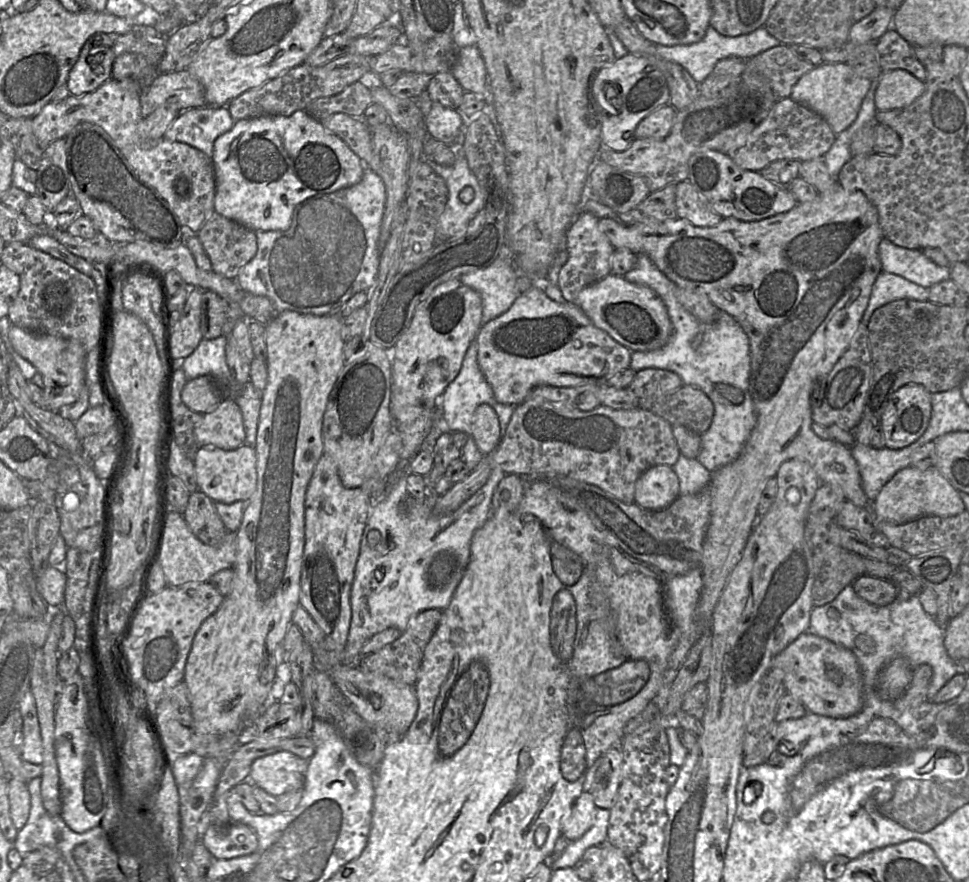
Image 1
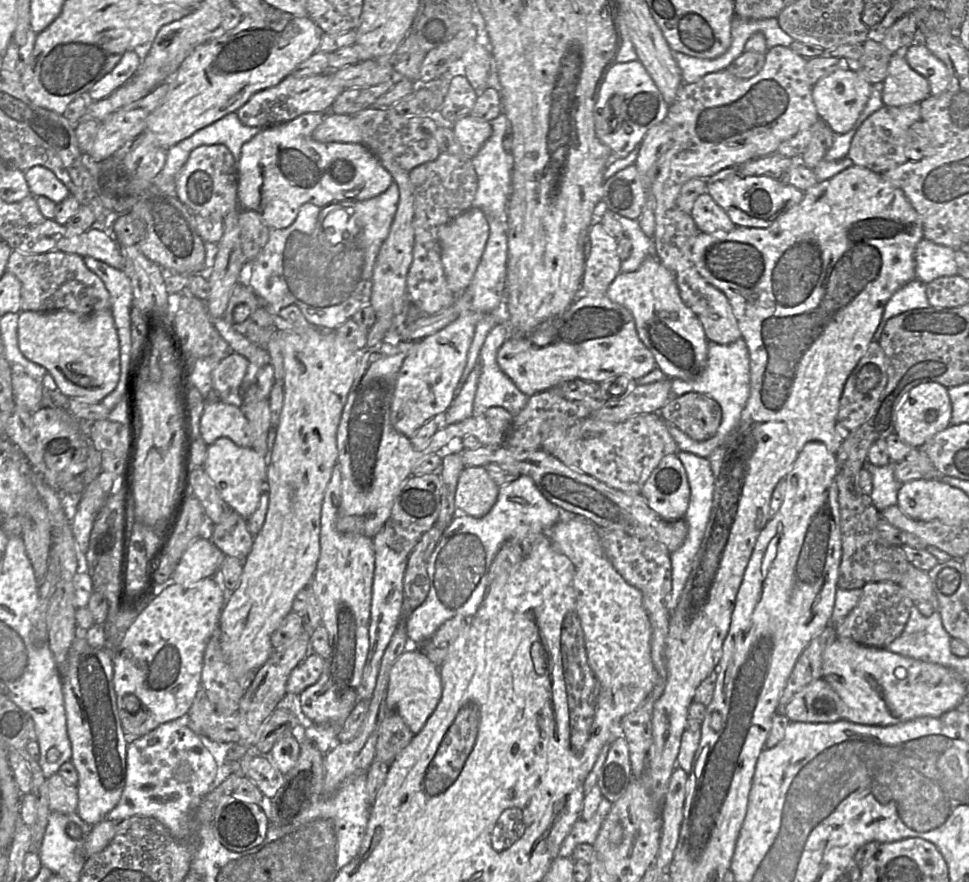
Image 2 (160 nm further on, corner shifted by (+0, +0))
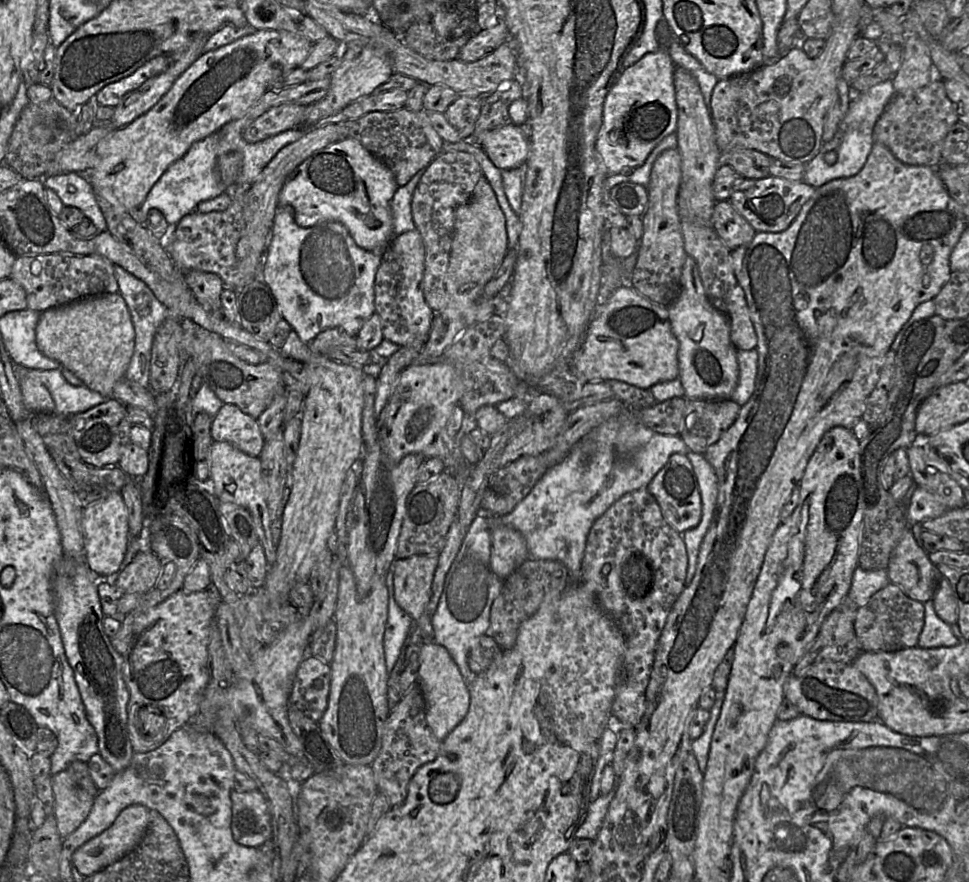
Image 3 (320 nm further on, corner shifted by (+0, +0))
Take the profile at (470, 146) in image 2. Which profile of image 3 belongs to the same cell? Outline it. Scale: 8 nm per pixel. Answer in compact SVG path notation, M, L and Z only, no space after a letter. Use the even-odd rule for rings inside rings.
M516 125L486 131L476 143L501 170L523 168L529 155L529 139Z

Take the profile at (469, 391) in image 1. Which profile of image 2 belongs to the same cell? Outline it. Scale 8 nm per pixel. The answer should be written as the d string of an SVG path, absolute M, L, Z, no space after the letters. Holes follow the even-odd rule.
M498 323L490 330L481 347L481 373L473 402L473 416L484 413L490 407L499 406L514 418L529 399L497 363L497 352L509 336L509 327Z

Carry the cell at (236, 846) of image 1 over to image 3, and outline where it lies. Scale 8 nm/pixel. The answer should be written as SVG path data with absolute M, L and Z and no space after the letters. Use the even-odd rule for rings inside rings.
M232 791L231 832L240 845L259 848L272 840L272 819L264 796L255 791Z

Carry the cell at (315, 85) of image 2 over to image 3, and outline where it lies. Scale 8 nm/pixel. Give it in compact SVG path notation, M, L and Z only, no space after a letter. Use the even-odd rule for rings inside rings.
M299 104L272 107L243 132L243 138L248 143L256 143L286 130L301 128L306 109L307 106Z

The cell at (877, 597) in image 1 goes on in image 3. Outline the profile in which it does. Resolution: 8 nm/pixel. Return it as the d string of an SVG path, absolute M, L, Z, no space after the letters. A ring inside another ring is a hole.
M890 582L876 592L866 605L857 610L854 628L862 651L894 652L918 647L924 616L924 603L910 598L898 585Z

